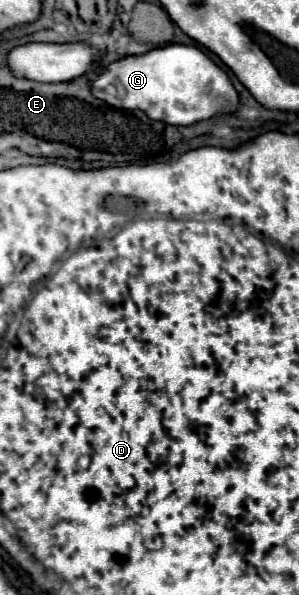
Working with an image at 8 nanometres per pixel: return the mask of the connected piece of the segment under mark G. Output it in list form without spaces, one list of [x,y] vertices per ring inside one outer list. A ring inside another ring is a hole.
[[[176,43],[110,63],[96,77],[92,93],[112,107],[140,109],[154,121],[184,127],[238,109],[238,93],[230,77],[198,47]]]

